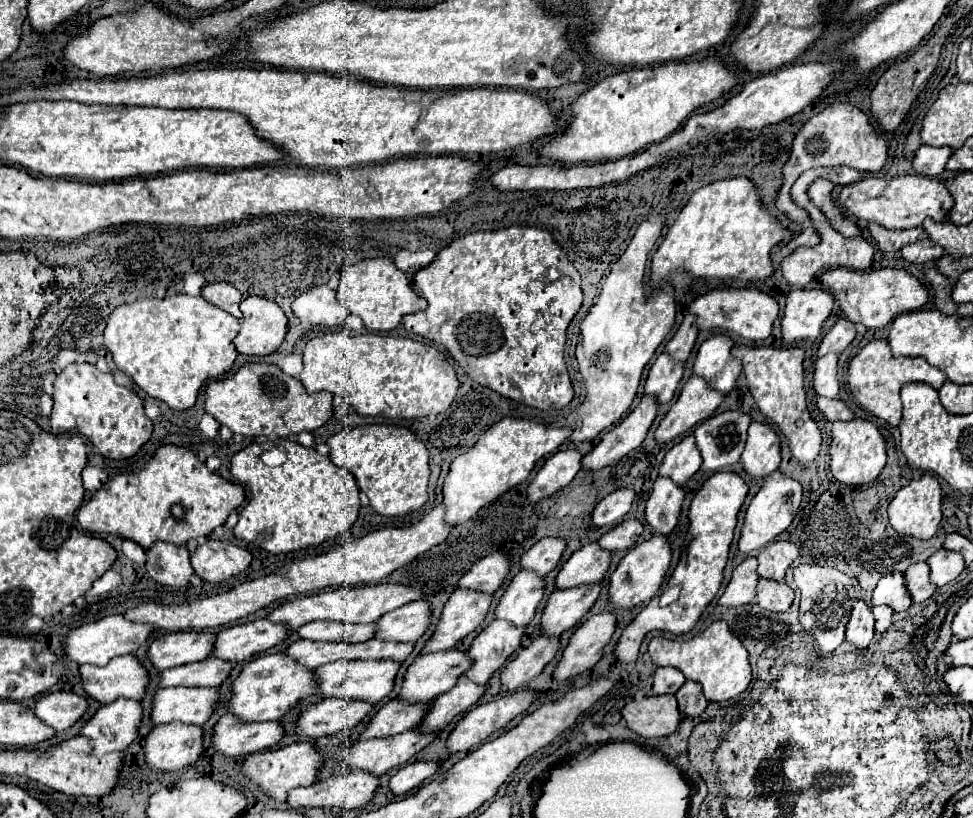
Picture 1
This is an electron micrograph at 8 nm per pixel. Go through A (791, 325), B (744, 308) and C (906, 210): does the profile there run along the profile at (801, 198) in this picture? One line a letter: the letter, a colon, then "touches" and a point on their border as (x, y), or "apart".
A: touches (801, 287)
B: apart
C: touches (854, 181)

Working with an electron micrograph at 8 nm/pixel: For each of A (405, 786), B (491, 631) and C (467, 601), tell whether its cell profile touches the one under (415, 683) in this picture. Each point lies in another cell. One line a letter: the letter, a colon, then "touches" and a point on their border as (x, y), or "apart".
A: apart
B: touches (469, 666)
C: touches (437, 651)

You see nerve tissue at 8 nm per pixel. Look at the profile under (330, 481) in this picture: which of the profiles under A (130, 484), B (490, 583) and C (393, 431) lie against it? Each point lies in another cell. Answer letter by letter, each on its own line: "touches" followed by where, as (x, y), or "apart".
A: touches (247, 493)
B: apart
C: touches (346, 469)

